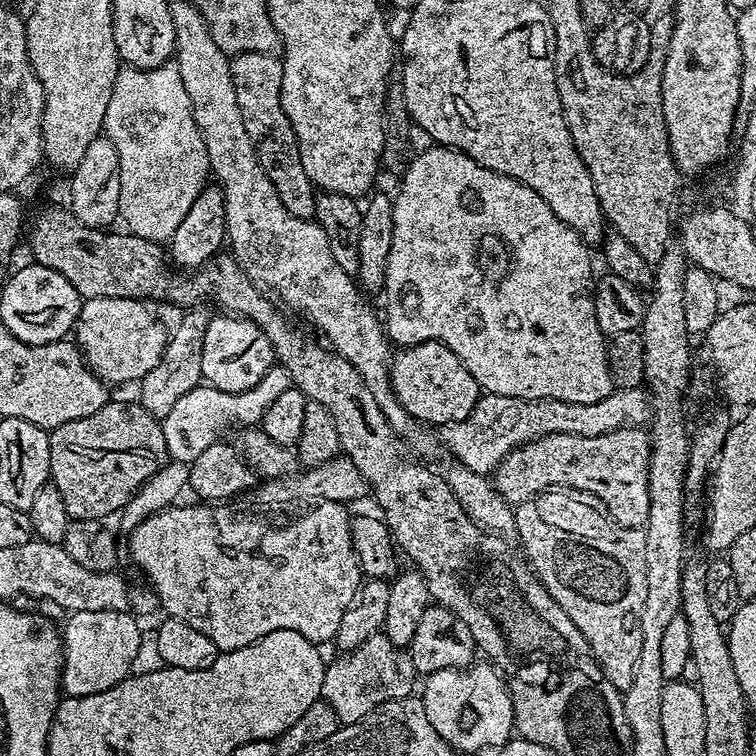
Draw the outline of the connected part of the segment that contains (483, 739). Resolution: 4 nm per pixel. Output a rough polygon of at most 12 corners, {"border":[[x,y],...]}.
{"border":[[491,663],[431,673],[426,718],[457,752],[503,748],[512,695]]}

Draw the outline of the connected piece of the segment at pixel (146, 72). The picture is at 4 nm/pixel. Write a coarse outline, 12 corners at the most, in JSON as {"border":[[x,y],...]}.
{"border":[[176,63],[121,67],[103,135],[138,238],[171,241],[210,180]]}

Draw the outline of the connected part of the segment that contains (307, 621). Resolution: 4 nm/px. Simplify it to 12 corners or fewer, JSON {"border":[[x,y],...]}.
{"border":[[208,502],[126,540],[220,652],[317,646],[362,583],[350,513],[272,532]]}

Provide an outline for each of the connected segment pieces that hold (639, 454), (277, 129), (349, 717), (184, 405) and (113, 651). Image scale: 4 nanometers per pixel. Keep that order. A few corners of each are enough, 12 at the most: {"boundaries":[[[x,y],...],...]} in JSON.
{"boundaries":[[[643,427],[550,434],[506,454],[513,506],[577,488],[624,528],[650,514]],[[231,57],[242,126],[294,218],[318,192],[282,110],[281,57]],[[383,631],[327,665],[341,725],[413,695],[411,655]],[[274,366],[245,392],[199,386],[162,420],[166,450],[192,464],[223,428],[259,425],[291,387]],[[80,611],[62,628],[67,695],[131,673],[143,633],[129,611]]]}

